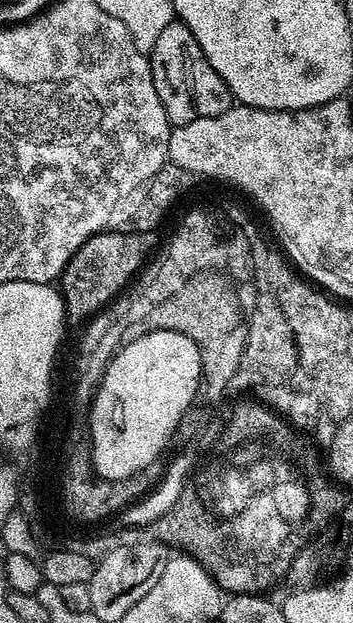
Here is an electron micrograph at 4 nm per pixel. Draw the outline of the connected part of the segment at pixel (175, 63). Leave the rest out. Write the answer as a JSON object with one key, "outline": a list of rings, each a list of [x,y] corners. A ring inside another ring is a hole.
{"outline":[[[172,19],[169,27],[161,31],[157,43],[153,43],[149,60],[153,71],[153,87],[157,87],[157,99],[161,99],[161,107],[165,107],[165,115],[172,126],[193,123],[193,119],[216,117],[232,108],[233,98],[226,83],[221,75],[217,75],[217,71],[213,71],[193,31],[189,31],[183,21]]]}

